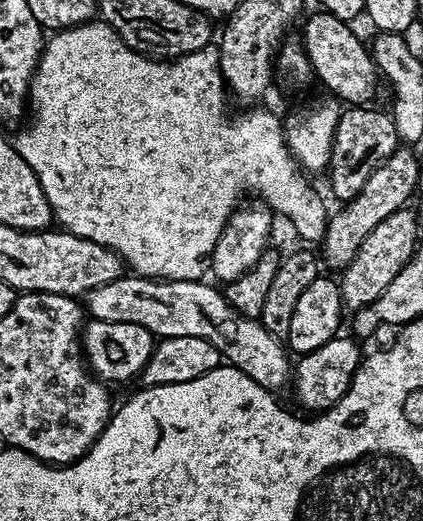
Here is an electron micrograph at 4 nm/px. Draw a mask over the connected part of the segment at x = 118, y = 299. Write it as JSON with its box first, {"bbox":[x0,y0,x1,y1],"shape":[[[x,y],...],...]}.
{"bbox":[84,273,292,391],"shape":[[[126,273],[121,279],[89,291],[84,297],[84,311],[90,319],[144,325],[158,339],[202,337],[216,345],[229,366],[240,369],[269,391],[287,386],[292,377],[292,361],[281,340],[268,333],[261,320],[249,319],[231,309],[225,294],[203,280],[176,282]]]}

